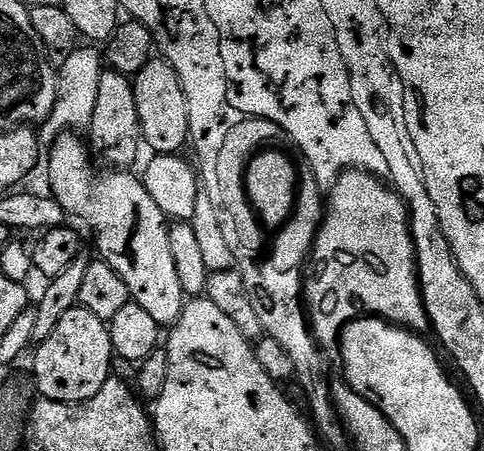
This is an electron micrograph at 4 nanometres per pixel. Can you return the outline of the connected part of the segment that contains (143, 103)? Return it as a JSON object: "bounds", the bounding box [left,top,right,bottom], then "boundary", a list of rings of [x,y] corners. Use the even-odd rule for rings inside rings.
{"bounds":[133,60,190,155],"boundary":[[[151,60],[139,74],[133,75],[136,112],[140,112],[142,140],[154,149],[155,155],[178,154],[182,145],[190,142],[188,100],[180,84],[180,76],[165,60]]]}

